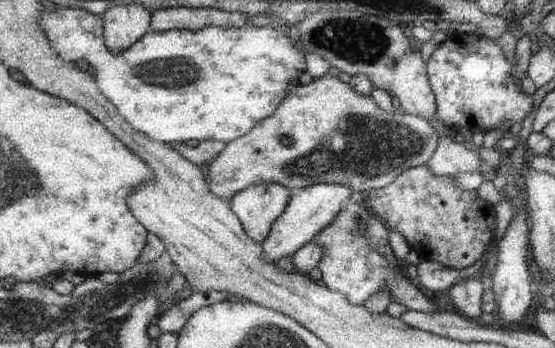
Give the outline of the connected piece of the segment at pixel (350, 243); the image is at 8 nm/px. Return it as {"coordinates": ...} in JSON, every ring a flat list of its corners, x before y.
{"coordinates":[[348,201,311,239,322,251,317,267,321,272,319,282,331,291,338,291,351,304,362,305,371,295,386,289,390,301,403,305,405,309,432,313,435,305,423,293,419,293,419,289,397,269,396,255,388,238,389,229,383,225,383,221,369,209,363,208,361,203]]}

